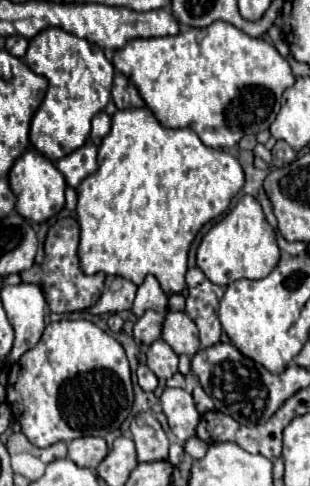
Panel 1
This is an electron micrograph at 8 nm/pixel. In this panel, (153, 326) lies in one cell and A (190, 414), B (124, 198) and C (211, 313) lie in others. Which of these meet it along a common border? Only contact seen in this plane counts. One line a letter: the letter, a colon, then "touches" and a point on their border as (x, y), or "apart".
A: apart
B: apart
C: apart

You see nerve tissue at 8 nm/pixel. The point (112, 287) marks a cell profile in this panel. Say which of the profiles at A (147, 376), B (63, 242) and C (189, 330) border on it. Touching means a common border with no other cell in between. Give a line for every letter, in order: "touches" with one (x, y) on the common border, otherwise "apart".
A: apart
B: touches (99, 296)
C: apart

